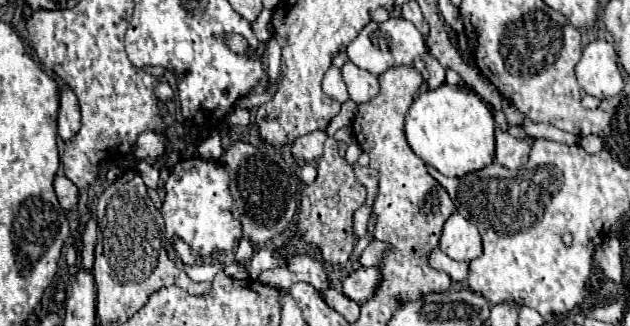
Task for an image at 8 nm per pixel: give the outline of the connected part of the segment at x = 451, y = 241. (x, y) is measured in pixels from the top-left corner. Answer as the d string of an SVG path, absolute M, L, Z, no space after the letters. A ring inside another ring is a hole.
M459 213L447 219L439 243L441 251L455 261L473 261L483 253L479 229Z

